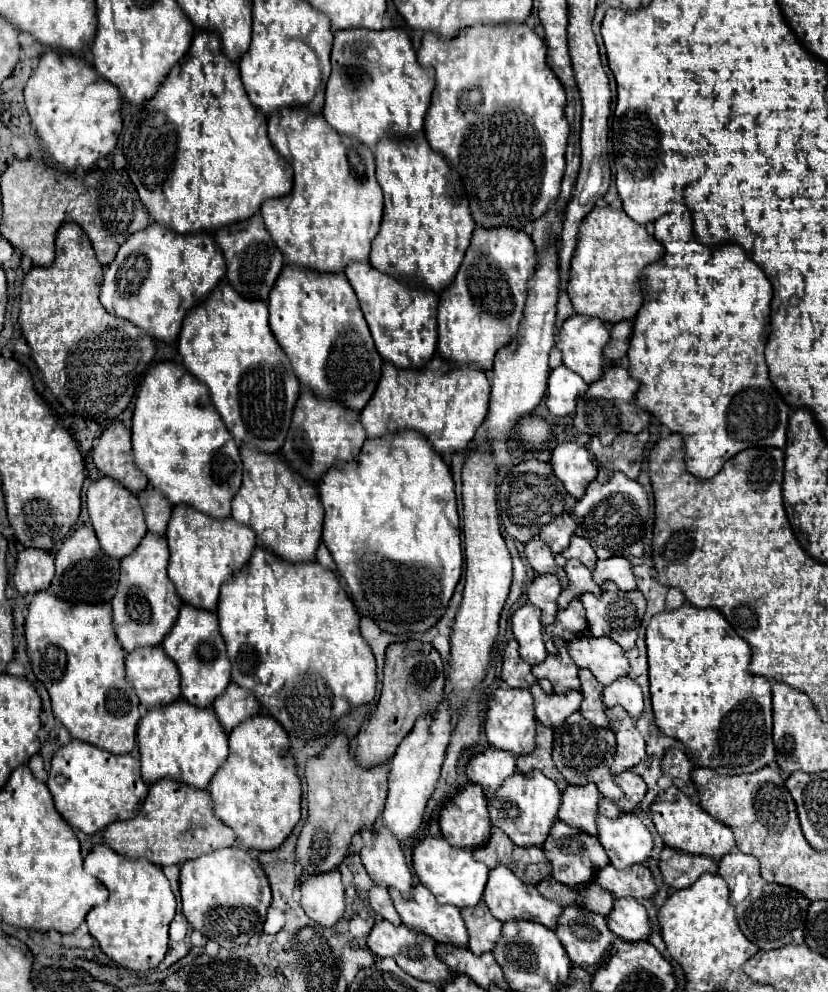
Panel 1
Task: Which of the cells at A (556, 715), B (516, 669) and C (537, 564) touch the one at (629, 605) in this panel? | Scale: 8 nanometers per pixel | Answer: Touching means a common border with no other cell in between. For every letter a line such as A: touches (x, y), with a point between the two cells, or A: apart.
A: apart
B: apart
C: apart

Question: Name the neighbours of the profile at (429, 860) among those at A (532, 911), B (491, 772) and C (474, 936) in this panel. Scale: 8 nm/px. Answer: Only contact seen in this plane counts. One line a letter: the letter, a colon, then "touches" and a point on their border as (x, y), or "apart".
A: touches (485, 884)
B: apart
C: touches (471, 906)

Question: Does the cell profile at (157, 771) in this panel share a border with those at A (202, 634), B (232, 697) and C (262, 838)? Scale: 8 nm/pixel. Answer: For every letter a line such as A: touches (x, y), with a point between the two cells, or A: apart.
A: touches (194, 705)
B: touches (218, 720)
C: touches (222, 763)

